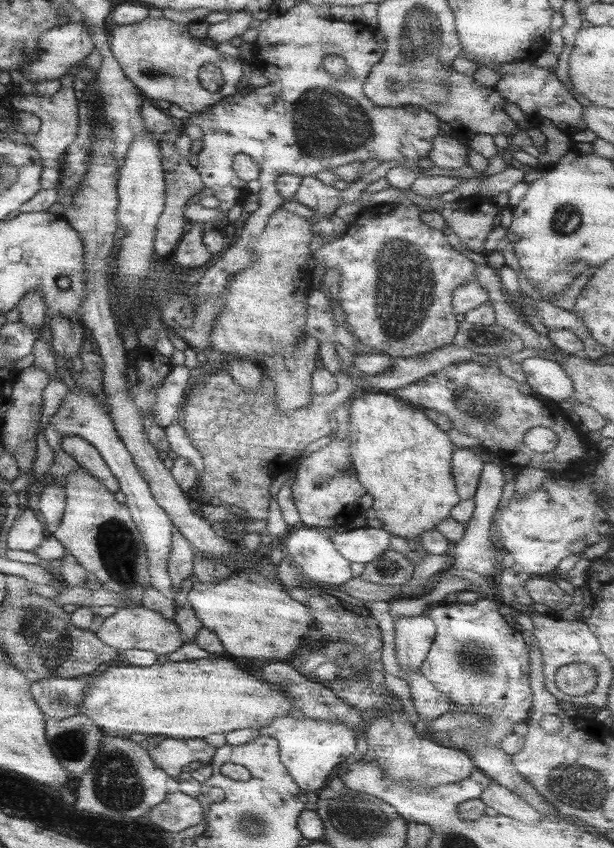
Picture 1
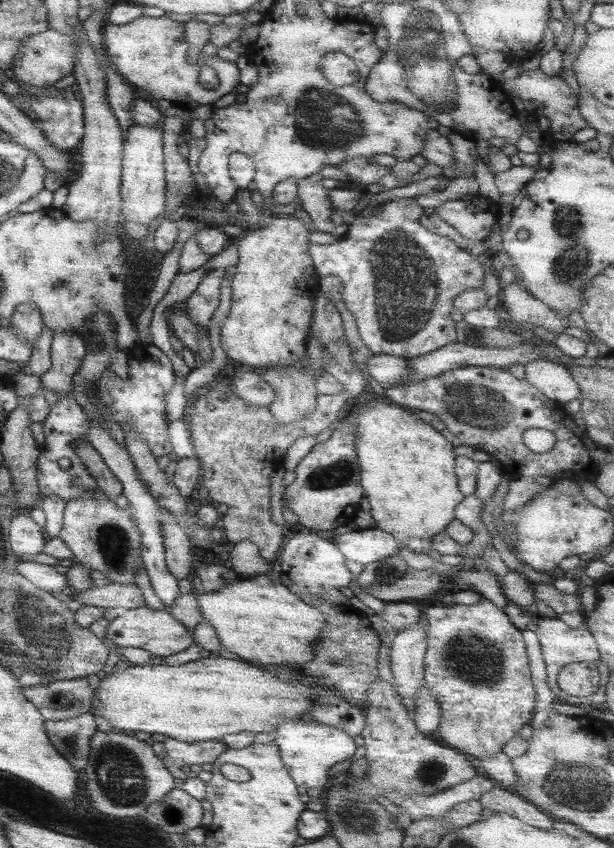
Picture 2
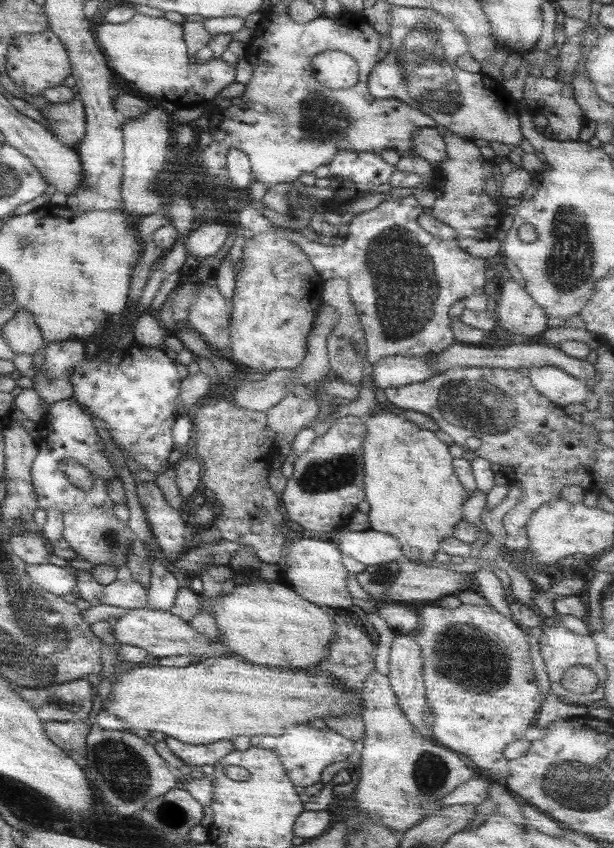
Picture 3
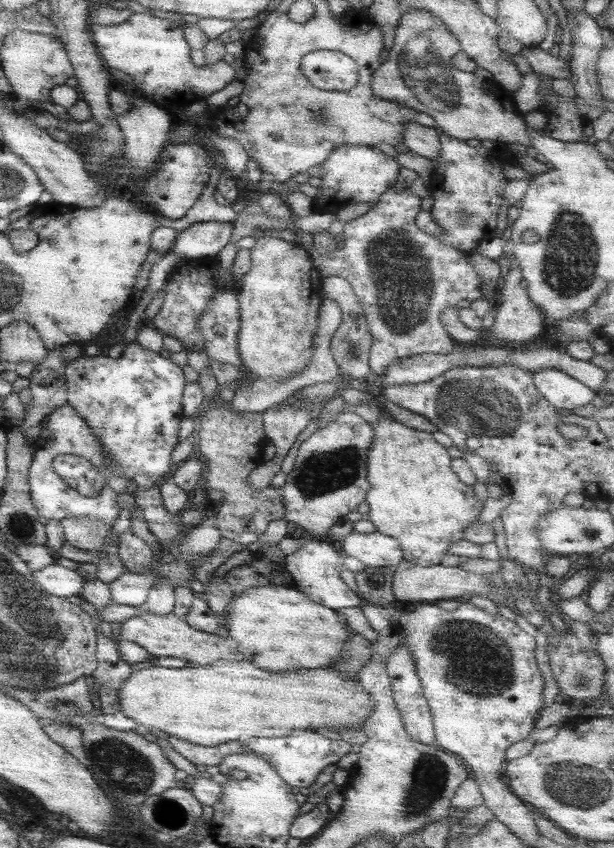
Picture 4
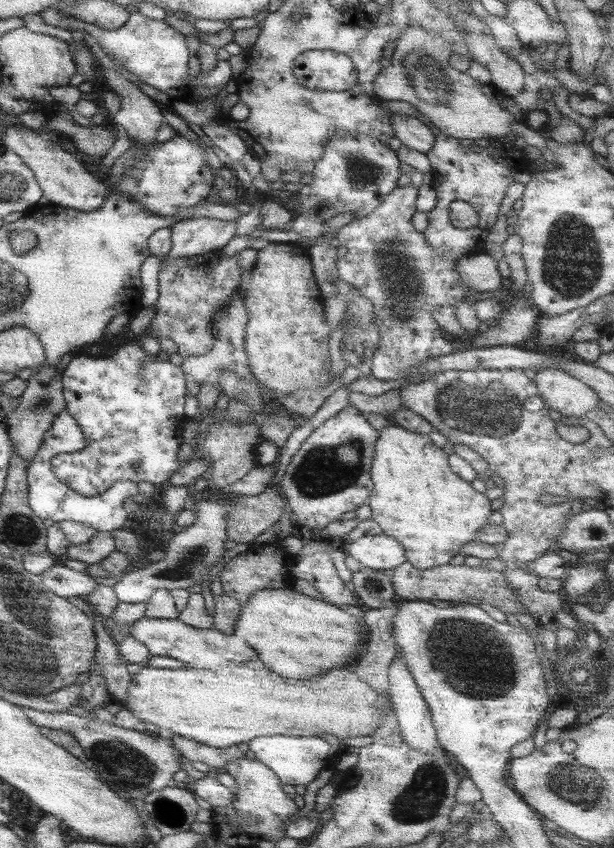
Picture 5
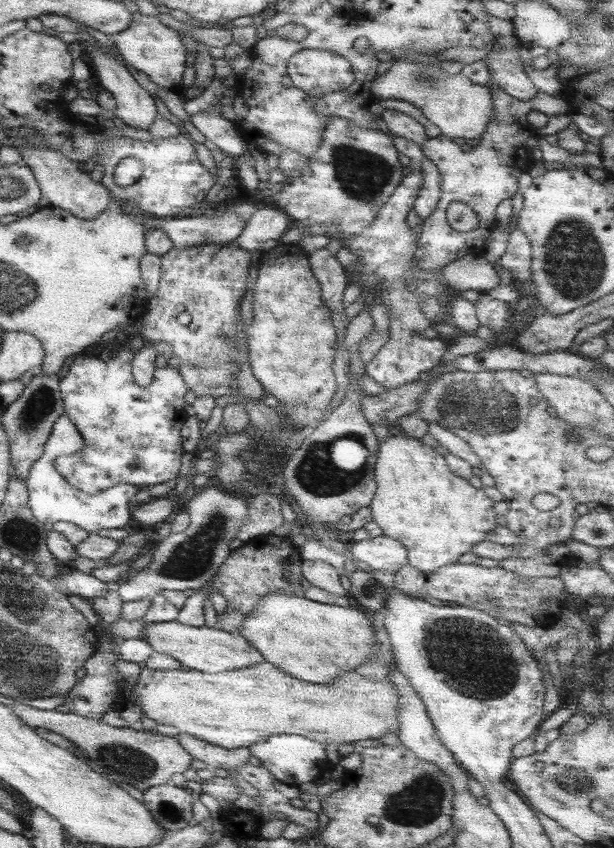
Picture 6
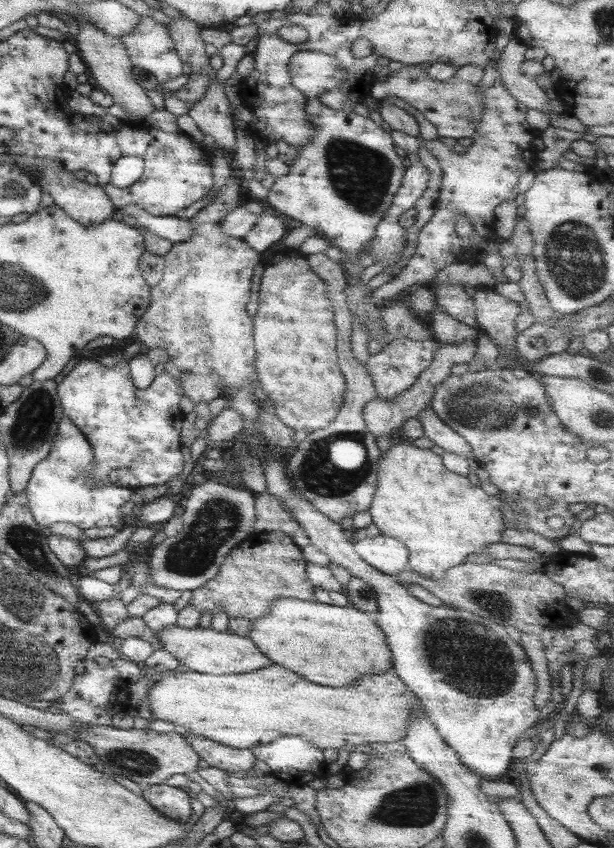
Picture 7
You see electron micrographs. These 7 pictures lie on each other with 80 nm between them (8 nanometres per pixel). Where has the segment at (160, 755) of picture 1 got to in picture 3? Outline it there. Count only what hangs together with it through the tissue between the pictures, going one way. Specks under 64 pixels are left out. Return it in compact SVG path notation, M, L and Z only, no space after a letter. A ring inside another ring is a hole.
M167 736L163 739L166 742L167 748L186 765L196 766L196 768L204 766L208 770L213 768L220 758L235 750L231 741L228 740L195 746L179 742Z

